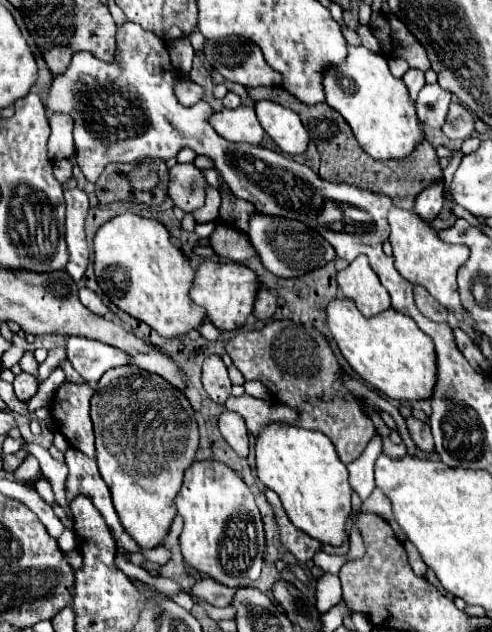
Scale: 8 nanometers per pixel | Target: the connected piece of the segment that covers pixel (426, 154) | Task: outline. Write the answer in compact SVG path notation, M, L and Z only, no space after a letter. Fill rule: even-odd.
M254 87L254 89L248 89L248 93L254 101L270 99L270 101L276 101L284 107L296 109L296 113L302 119L302 125L308 129L312 141L318 147L318 153L320 153L320 159L322 159L320 161L320 177L326 179L326 181L354 183L354 185L364 187L372 193L388 195L392 199L392 203L400 209L412 209L416 195L424 187L428 187L428 183L432 183L432 179L442 179L442 169L438 165L436 151L428 141L420 141L416 145L416 149L404 159L376 161L360 147L358 139L354 137L354 133L348 127L348 123L344 121L344 117L338 111L334 111L332 107L328 107L326 103L306 105L300 99L296 99L292 93L288 93L284 87ZM334 125L336 125L336 131L334 131Z

